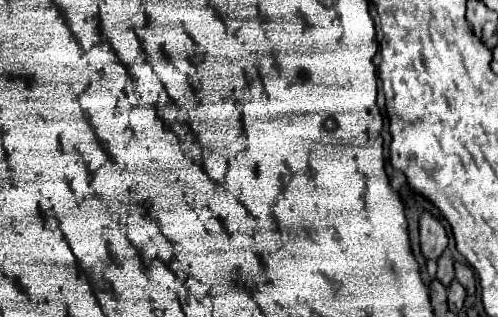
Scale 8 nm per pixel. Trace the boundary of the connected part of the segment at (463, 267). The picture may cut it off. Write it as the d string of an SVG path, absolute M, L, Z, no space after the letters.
M456 263L456 281L466 289L468 295L476 293L476 279L474 279L474 271L466 265L466 263Z

